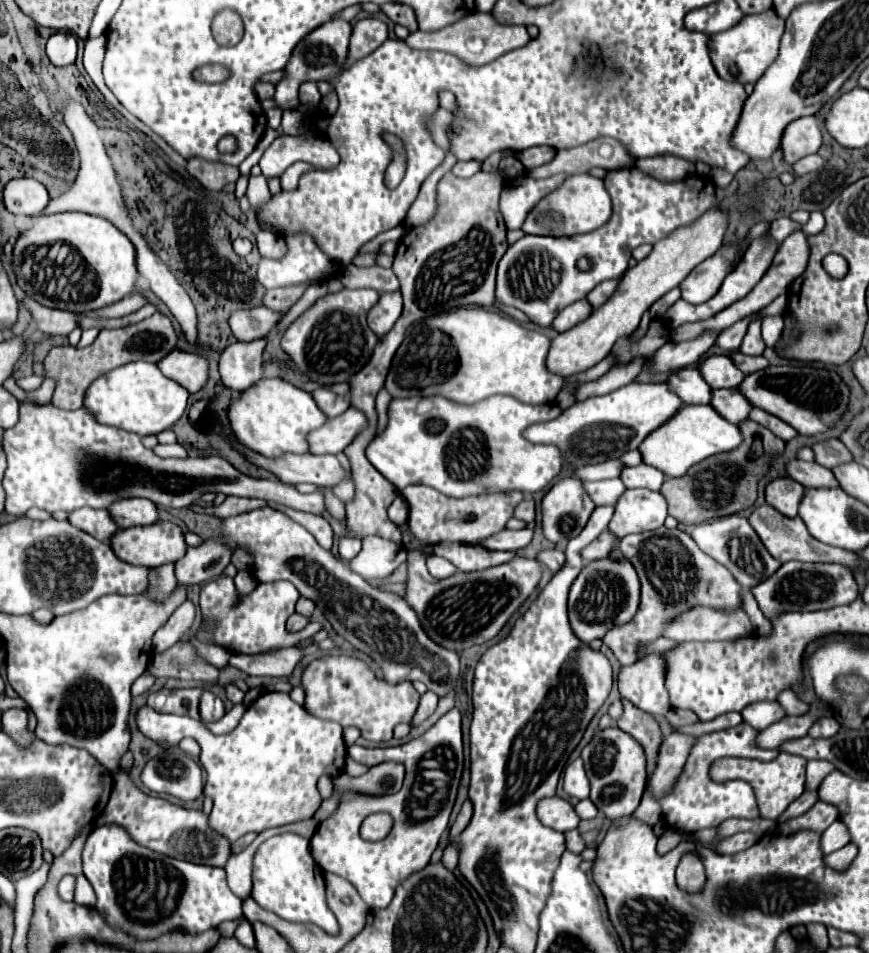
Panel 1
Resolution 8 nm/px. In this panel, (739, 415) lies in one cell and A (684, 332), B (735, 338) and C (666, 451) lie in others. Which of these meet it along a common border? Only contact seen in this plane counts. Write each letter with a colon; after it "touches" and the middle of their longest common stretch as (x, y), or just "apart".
A: apart
B: apart
C: touches (723, 416)

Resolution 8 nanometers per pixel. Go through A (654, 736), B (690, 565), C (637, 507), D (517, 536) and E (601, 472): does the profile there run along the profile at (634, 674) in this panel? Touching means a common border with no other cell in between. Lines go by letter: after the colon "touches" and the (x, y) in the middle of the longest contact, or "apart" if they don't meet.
A: touches (638, 708)
B: touches (630, 663)
C: apart
D: apart
E: apart

